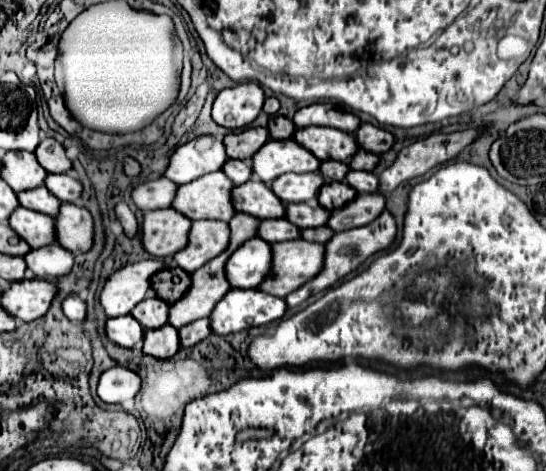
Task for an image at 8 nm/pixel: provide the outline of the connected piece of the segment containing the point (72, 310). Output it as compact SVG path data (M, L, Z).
M69 294L69 296L63 300L61 308L63 308L63 314L65 314L69 320L73 320L73 322L83 322L83 318L85 318L85 302L83 302L77 294Z

